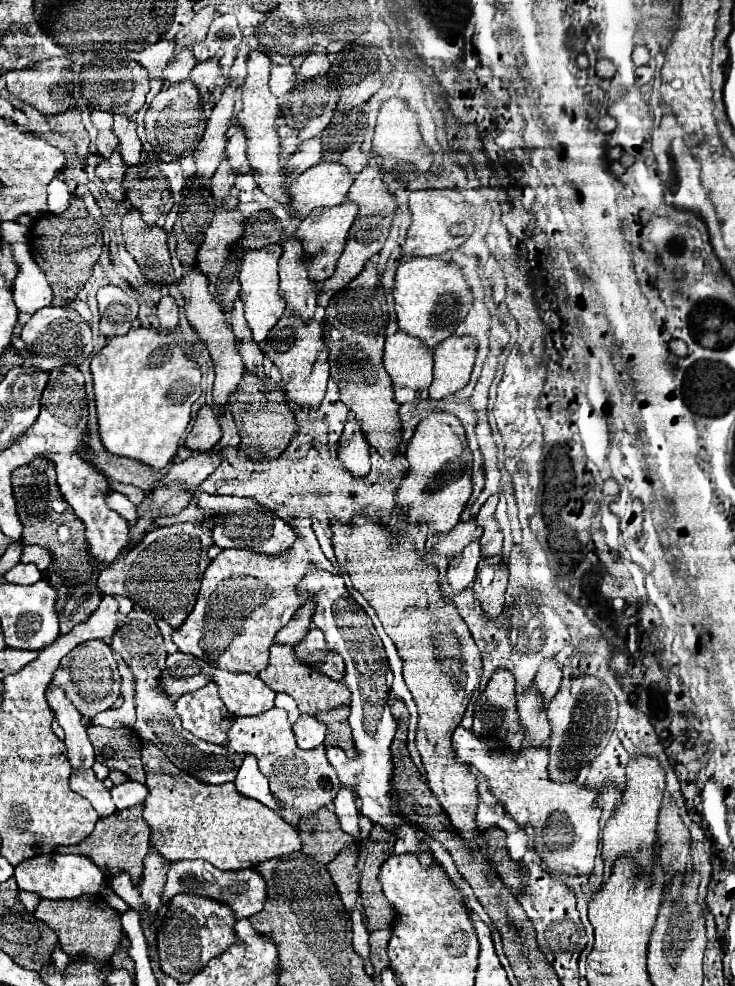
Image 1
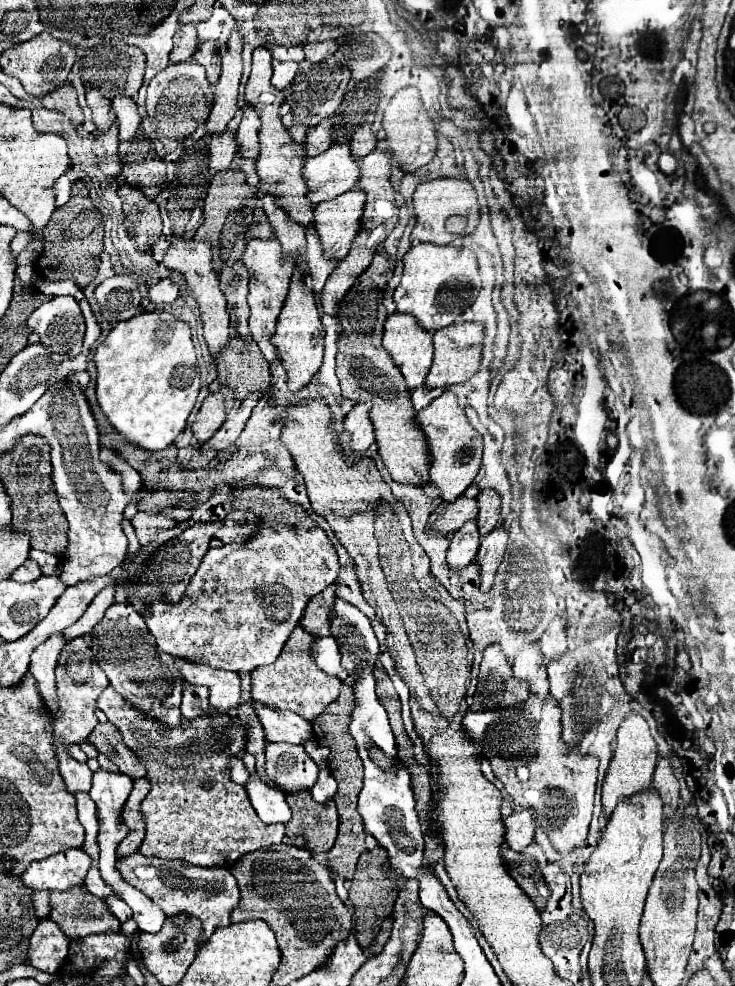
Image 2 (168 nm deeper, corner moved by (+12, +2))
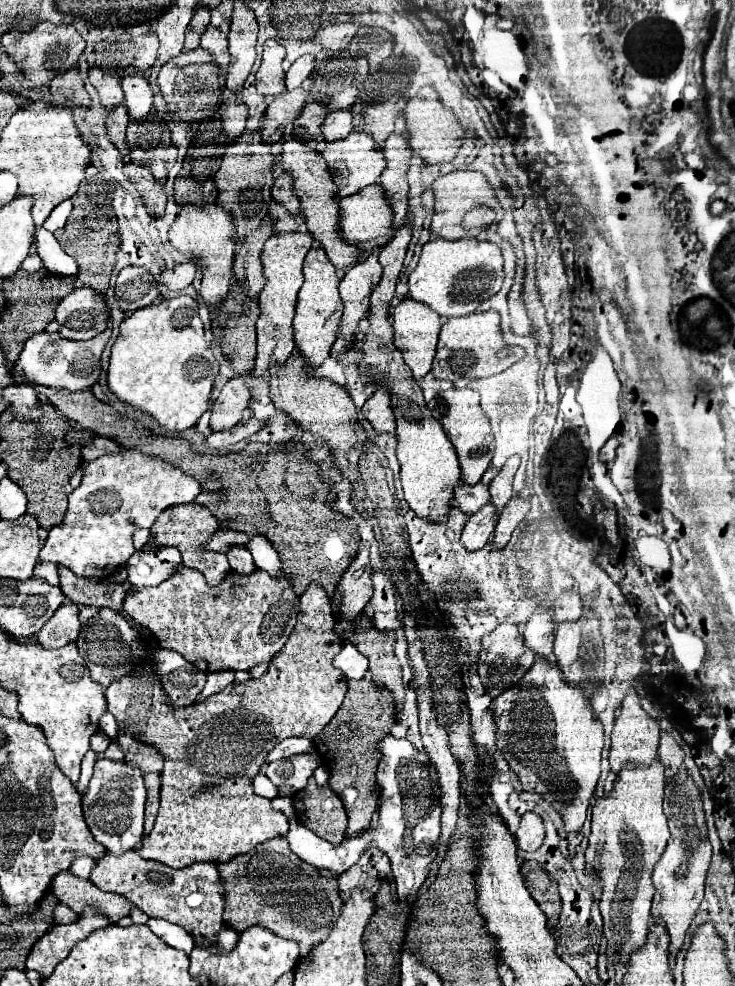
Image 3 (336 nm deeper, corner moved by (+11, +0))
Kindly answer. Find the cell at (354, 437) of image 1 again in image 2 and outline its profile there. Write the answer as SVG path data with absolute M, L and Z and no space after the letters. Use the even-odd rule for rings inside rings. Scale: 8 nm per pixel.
M358 403L344 421L346 431L352 433L352 451L354 453L364 453L374 443L374 427L372 427L368 413L370 413L370 405Z

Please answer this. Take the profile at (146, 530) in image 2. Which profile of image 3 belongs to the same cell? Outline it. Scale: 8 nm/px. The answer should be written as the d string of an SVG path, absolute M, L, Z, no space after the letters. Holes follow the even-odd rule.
M183 503L183 505L175 505L175 507L169 507L167 511L163 511L159 515L159 519L155 521L155 525L149 529L151 535L153 535L153 541L151 541L151 547L157 549L157 547L163 547L163 545L173 545L181 551L181 557L183 561L187 561L187 567L193 567L193 569L199 569L205 579L209 583L217 583L219 579L223 579L229 571L229 561L223 553L209 553L209 551L203 551L203 543L207 541L207 535L211 535L211 531L217 531L219 525L215 521L215 517L211 515L209 509L205 509L203 505L197 505L197 503Z

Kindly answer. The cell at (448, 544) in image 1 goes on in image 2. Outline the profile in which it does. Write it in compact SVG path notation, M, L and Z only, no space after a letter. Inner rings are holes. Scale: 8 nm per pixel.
M458 497L458 501L452 501L450 505L442 503L442 507L438 507L434 511L432 517L434 519L434 527L444 533L444 535L450 535L450 533L456 533L456 529L460 529L466 521L474 519L478 515L478 501L472 497Z

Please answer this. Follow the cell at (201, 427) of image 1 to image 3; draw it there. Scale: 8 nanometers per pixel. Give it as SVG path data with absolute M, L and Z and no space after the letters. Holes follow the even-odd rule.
M233 377L225 383L217 399L213 399L209 427L213 431L227 431L241 421L243 411L247 409L247 401L251 397L251 387L245 385L241 377Z

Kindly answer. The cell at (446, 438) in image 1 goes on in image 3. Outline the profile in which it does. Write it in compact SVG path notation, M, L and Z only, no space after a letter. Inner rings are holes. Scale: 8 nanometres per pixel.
M447 389L441 391L437 397L433 397L427 407L431 409L433 415L441 415L439 423L443 425L443 431L447 433L449 441L455 447L455 453L459 457L459 465L461 465L461 483L467 485L475 485L481 475L487 471L493 451L495 451L495 439L489 427L489 419L481 413L479 409L479 393L471 391L471 389Z

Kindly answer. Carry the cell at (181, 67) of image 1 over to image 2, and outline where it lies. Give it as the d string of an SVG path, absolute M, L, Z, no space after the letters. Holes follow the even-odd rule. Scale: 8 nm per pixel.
M182 25L174 35L174 49L170 53L170 63L188 61L198 47L196 25Z

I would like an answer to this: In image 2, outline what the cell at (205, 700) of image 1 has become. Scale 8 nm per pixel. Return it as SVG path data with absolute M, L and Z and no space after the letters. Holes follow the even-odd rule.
M186 685L184 695L182 695L182 717L186 721L194 721L202 713L210 711L208 703L208 689L200 685Z

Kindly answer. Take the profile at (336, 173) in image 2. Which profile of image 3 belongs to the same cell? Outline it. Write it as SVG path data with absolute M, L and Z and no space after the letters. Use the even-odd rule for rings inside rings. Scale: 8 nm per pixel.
M353 131L347 139L329 145L329 149L323 151L321 155L327 161L327 167L331 171L331 179L339 187L339 191L337 191L339 197L349 197L349 195L357 193L359 189L377 183L379 175L381 175L381 171L385 167L385 159L383 159L381 147L377 149L373 139L367 133L363 133L363 131Z

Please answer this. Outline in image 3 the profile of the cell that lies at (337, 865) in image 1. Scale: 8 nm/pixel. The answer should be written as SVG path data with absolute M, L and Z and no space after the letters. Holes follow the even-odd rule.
M359 679L359 681L347 681L347 693L345 693L345 701L343 705L339 707L337 715L331 719L331 723L315 737L315 749L323 761L323 765L327 765L327 769L331 771L331 779L329 779L329 785L331 789L341 797L343 801L343 807L347 811L347 817L349 817L349 825L347 825L347 831L345 831L345 837L357 837L359 833L367 831L369 829L369 823L371 823L371 815L375 813L377 809L377 803L375 803L375 743L383 737L383 735L389 735L389 729L391 725L395 723L395 705L393 705L393 699L391 699L391 693L381 687L381 685L375 685L373 681L367 681L367 679Z

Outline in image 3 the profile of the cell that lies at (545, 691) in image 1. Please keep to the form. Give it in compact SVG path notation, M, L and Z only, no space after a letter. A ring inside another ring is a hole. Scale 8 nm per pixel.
M573 591L563 593L553 603L553 623L555 623L555 627L559 627L561 623L577 621L581 617L581 613L583 613L583 603L581 603L579 595L573 593Z

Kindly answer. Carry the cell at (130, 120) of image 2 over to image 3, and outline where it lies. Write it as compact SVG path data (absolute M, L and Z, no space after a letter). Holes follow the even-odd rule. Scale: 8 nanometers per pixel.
M131 75L121 81L123 95L125 95L125 107L129 111L131 119L143 119L153 103L153 89L149 87L149 81L141 75Z

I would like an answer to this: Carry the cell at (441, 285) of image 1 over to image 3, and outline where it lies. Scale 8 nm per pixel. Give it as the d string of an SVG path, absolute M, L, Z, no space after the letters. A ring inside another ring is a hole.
M439 237L429 239L417 267L409 275L409 299L425 303L441 319L471 315L485 299L495 295L503 283L503 255L501 249L487 241L471 237L459 241L445 241Z

